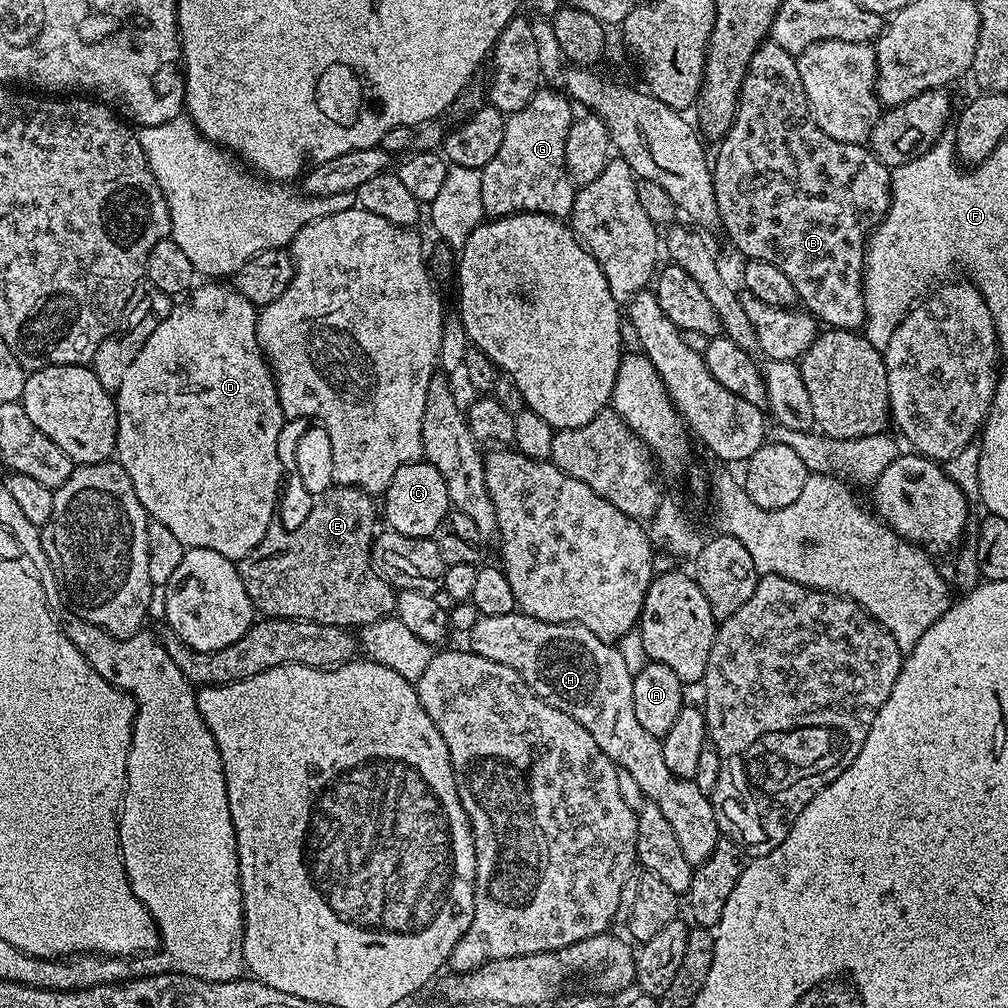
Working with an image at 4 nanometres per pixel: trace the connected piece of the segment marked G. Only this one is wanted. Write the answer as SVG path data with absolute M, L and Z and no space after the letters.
M548 86L541 87L525 108L507 117L506 138L502 140L502 147L480 174L482 206L489 217L513 216L519 212L541 212L557 218L568 218L572 215L578 188L573 184L566 164L566 138L574 123L574 108L567 95L551 90L553 89Z

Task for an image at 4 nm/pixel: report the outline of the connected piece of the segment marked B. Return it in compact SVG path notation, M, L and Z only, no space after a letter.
M771 42L761 46L752 58L752 65L748 68L747 76L744 77L742 99L736 119L733 121L731 131L721 144L724 145L721 146L720 153L714 156L712 181L718 198L723 231L728 231L728 236L736 243L737 250L748 260L761 260L778 266L778 270L782 270L782 274L786 274L786 278L790 278L790 282L794 282L797 297L802 301L803 307L811 312L821 325L828 324L824 326L829 329L863 329L865 321L868 319L868 310L864 301L866 253L870 245L870 237L888 217L888 211L892 209L892 172L889 168L873 154L871 147L850 142L838 142L834 138L830 138L830 134L826 134L826 130L822 130L818 126L818 122L812 117L812 107L808 105L797 57L791 56L786 50L777 48Z

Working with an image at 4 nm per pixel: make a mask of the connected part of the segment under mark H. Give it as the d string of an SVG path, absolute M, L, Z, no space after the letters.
M517 610L510 614L497 616L480 616L474 626L466 633L467 647L482 658L490 658L490 662L502 662L502 666L510 666L530 687L542 697L547 704L570 714L598 742L598 746L616 765L648 795L647 799L655 803L666 819L674 834L678 834L678 842L686 862L698 865L706 862L717 846L720 845L722 833L716 815L712 809L709 793L698 790L695 779L683 780L680 776L670 774L666 761L662 758L661 737L647 732L638 722L634 714L634 673L626 670L626 662L622 659L619 647L606 641L598 634L586 630L581 624L555 624L542 622L533 616L525 616Z

